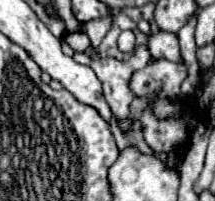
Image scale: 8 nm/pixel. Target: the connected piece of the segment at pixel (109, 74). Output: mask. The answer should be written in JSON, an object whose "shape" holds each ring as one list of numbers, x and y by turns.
{"shape":[[137,47,135,53,127,61,117,61,113,57,103,57,103,59,93,59,91,69,103,83,103,95,113,111,121,119,121,127,129,129,129,103,133,99,133,93,129,89,131,75,139,69,143,69,149,63,149,49,147,47]]}

